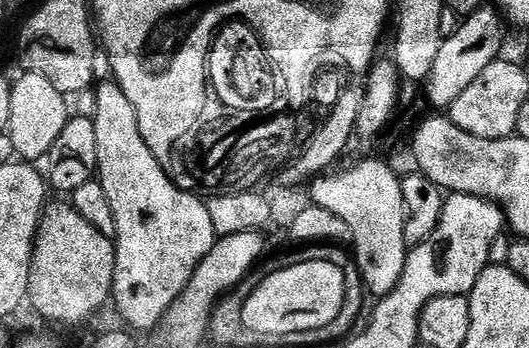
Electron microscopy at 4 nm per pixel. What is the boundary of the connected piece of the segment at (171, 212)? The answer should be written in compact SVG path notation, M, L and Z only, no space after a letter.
M114 80L101 82L94 87L94 119L99 161L97 180L109 196L109 204L113 207L113 216L117 224L117 232L113 239L115 244L115 275L111 285L113 306L115 302L120 316L128 322L126 323L128 327L136 326L131 328L150 332L163 319L163 313L171 307L173 300L181 296L197 264L201 264L201 260L205 260L206 254L213 248L217 235L213 228L213 220L209 220L207 202L204 199L194 198L196 195L192 191L183 190L175 185L171 177L163 171L153 152L149 152L149 144L145 144L141 136L137 112L135 106L129 104L129 96L121 92L118 82Z

